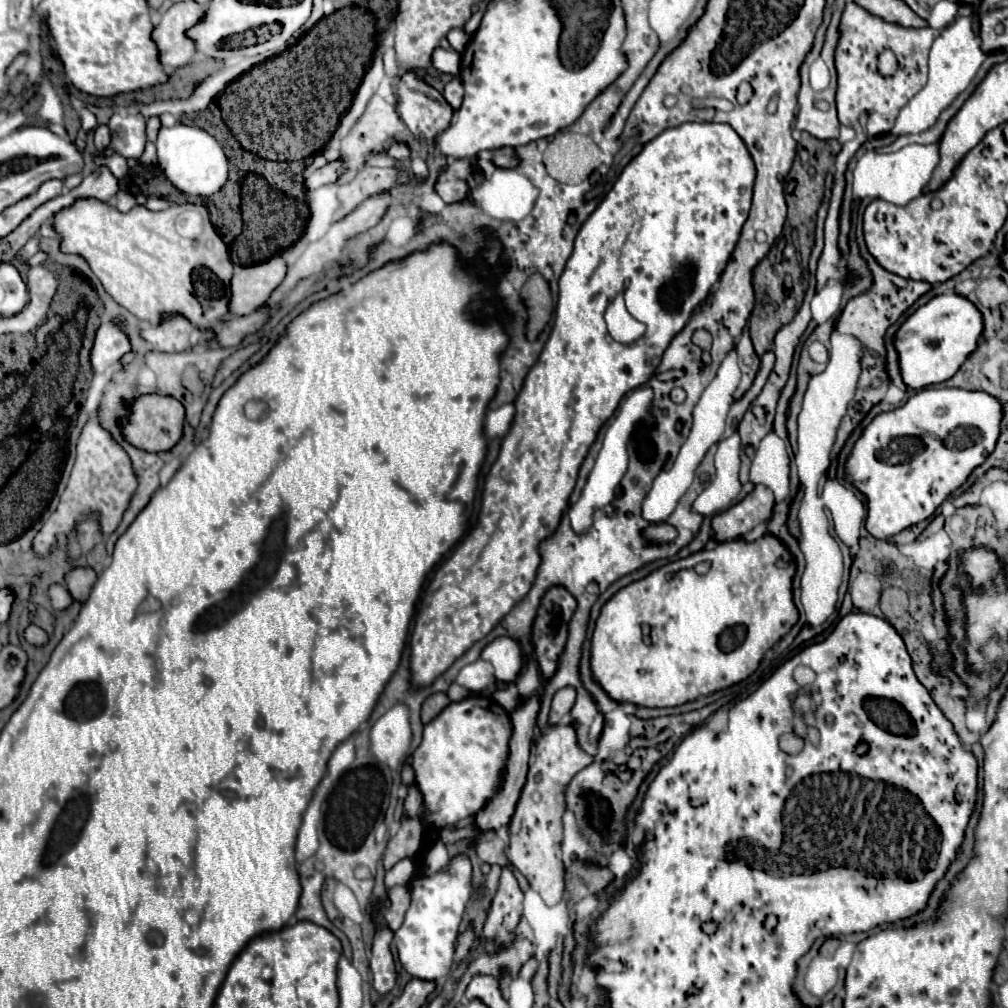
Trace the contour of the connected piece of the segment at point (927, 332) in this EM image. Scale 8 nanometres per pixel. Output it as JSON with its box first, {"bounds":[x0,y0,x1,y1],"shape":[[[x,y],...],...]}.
{"bounds":[896,293,982,389],"shape":[[[946,293],[930,299],[902,323],[896,335],[896,349],[900,353],[900,371],[904,383],[910,389],[922,389],[950,379],[962,367],[968,355],[976,351],[982,331],[982,313],[966,297],[958,293]]]}

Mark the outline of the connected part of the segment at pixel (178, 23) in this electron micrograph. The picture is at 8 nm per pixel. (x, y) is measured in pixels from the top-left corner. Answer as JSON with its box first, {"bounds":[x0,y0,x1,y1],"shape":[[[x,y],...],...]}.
{"bounds":[152,1,204,67],"shape":[[[182,1],[174,3],[164,15],[162,21],[156,25],[152,37],[156,39],[160,61],[164,67],[184,67],[196,53],[194,41],[186,35],[190,27],[200,23],[204,17],[204,5],[196,1]]]}

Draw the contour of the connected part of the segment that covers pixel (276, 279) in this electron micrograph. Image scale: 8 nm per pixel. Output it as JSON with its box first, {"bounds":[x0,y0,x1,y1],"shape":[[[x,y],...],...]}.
{"bounds":[230,255,286,315],"shape":[[[274,255],[272,259],[242,267],[232,277],[232,299],[230,299],[230,313],[234,315],[248,315],[256,311],[256,295],[258,307],[262,307],[272,291],[284,281],[286,277],[286,261],[282,255]]]}

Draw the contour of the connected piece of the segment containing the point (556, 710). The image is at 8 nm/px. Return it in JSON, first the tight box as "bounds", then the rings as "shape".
{"bounds":[550,687,576,723],"shape":[[[564,687],[560,689],[554,699],[552,699],[552,709],[550,709],[550,723],[560,723],[570,709],[574,707],[576,701],[576,689],[574,687]]]}

